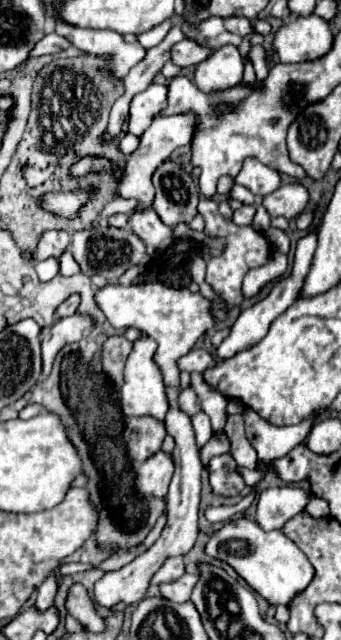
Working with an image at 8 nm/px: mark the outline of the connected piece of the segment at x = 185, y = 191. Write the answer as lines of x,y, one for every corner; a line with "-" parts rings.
164,161
152,181
156,187
152,209
166,225
190,223
198,215
198,185
180,165

